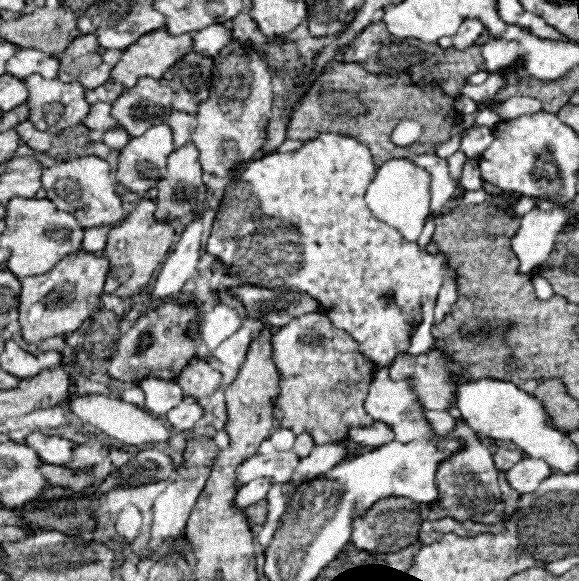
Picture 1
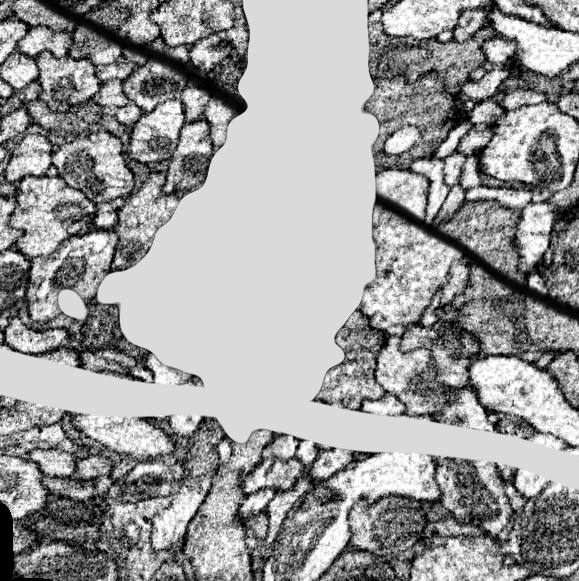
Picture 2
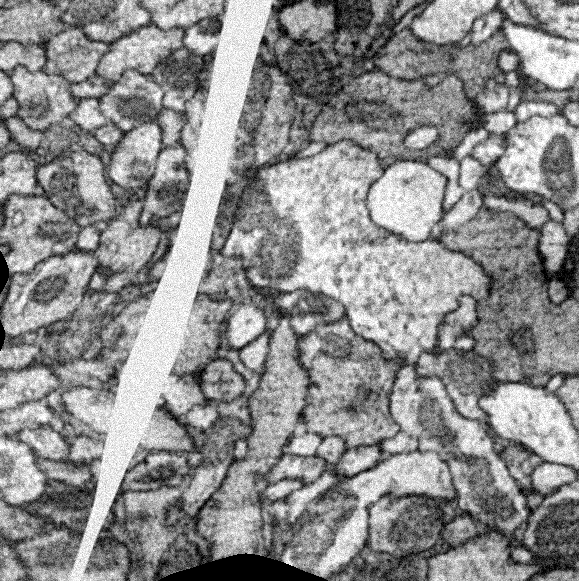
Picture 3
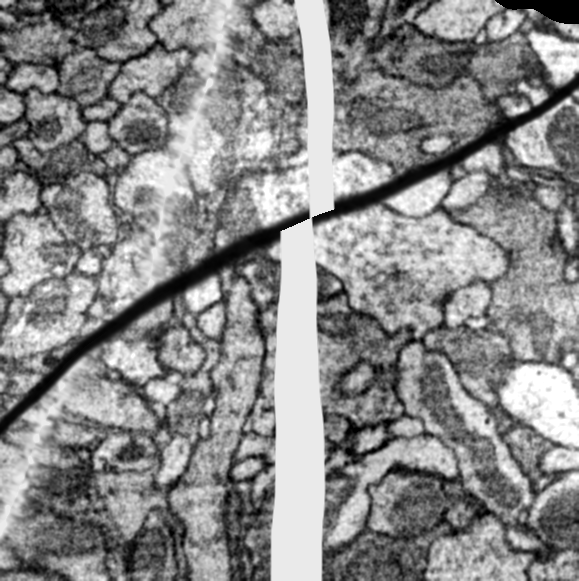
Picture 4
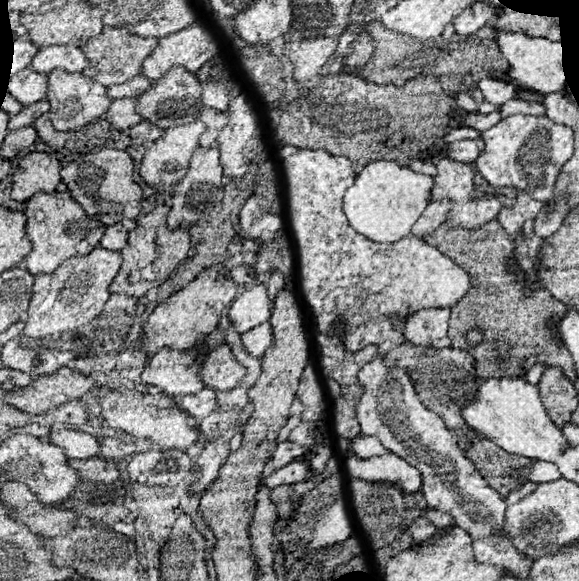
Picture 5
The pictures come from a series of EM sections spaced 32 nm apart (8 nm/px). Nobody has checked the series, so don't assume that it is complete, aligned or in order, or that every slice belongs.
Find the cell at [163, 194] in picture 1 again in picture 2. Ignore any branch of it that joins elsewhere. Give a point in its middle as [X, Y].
[191, 163]

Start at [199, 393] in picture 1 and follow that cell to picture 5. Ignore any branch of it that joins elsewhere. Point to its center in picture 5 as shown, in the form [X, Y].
[218, 370]

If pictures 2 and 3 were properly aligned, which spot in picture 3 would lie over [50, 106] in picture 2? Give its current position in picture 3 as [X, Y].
[26, 123]

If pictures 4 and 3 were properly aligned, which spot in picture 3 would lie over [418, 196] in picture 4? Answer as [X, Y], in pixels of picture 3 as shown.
[416, 220]

